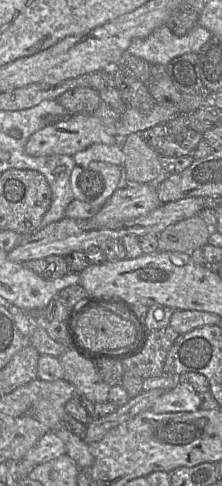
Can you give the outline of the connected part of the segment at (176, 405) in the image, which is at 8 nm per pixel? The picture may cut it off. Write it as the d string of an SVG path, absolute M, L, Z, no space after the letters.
M177 382L165 393L157 397L150 410L154 413L192 412L200 408L198 393L188 384Z

